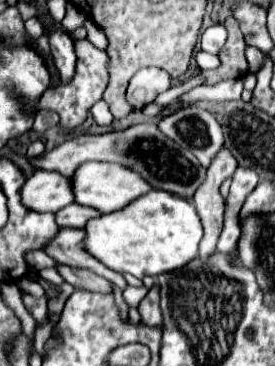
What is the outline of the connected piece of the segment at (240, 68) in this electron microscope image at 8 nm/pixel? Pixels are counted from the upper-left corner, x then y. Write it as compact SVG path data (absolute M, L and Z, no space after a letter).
M229 17L225 21L225 27L229 31L225 47L219 51L221 65L213 71L199 71L205 85L215 85L225 79L241 79L247 73L247 61L245 61L245 39L239 29L239 23Z

